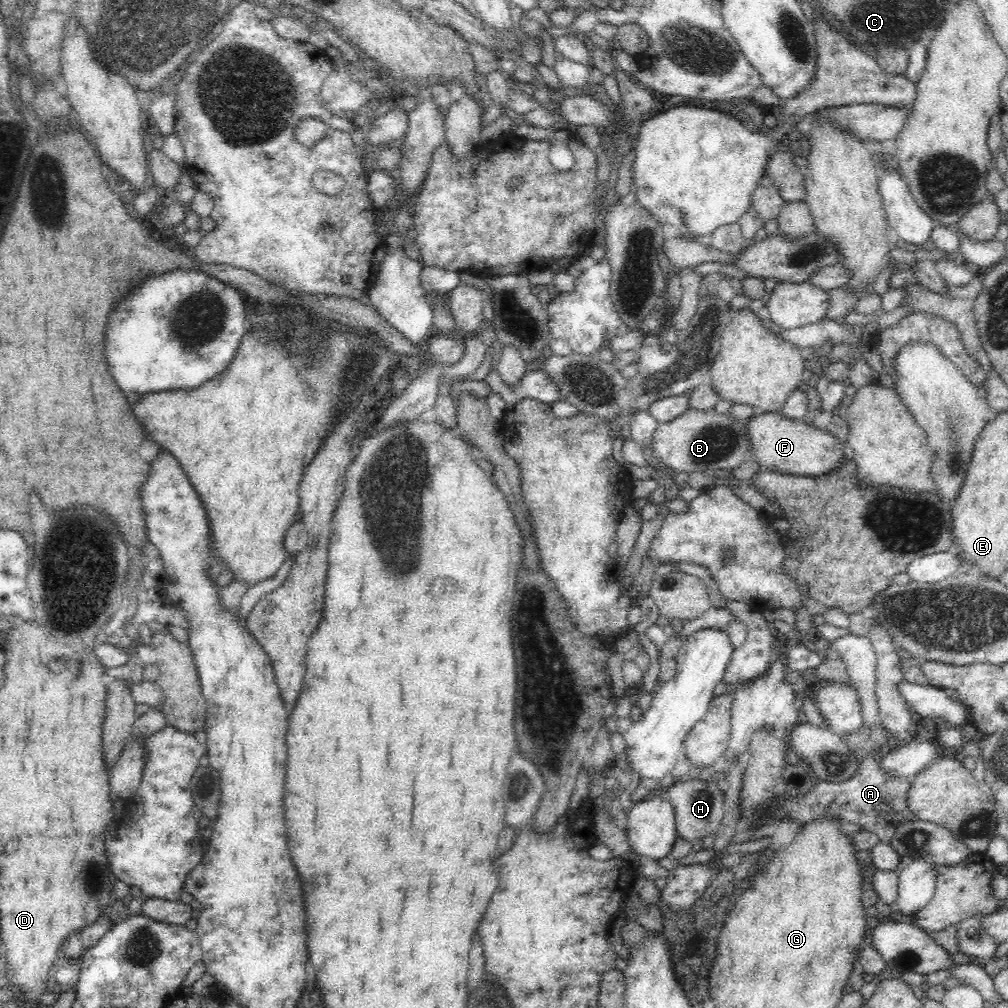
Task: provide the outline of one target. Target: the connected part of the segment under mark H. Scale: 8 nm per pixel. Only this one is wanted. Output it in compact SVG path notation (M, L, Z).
M684 778L677 781L671 789L666 790L664 795L674 807L676 834L680 839L693 845L696 841L702 841L719 829L725 813L725 796L722 796L718 790L716 781Z

